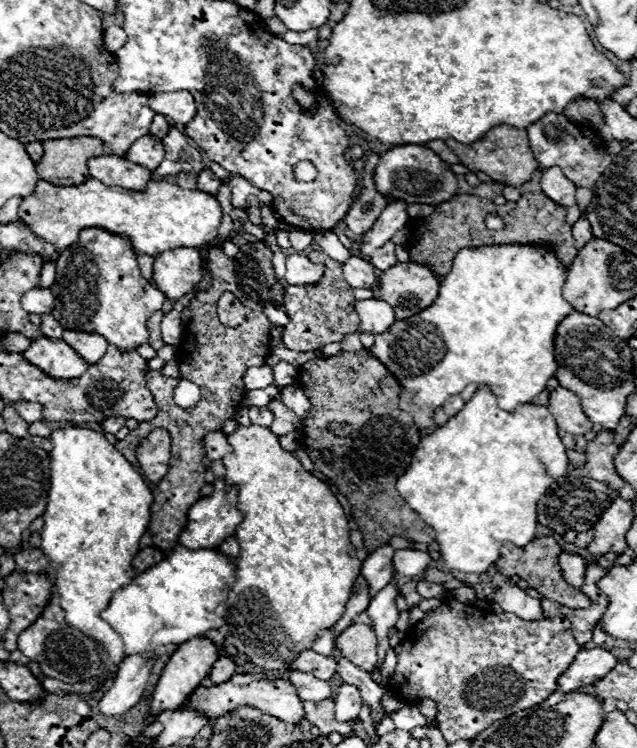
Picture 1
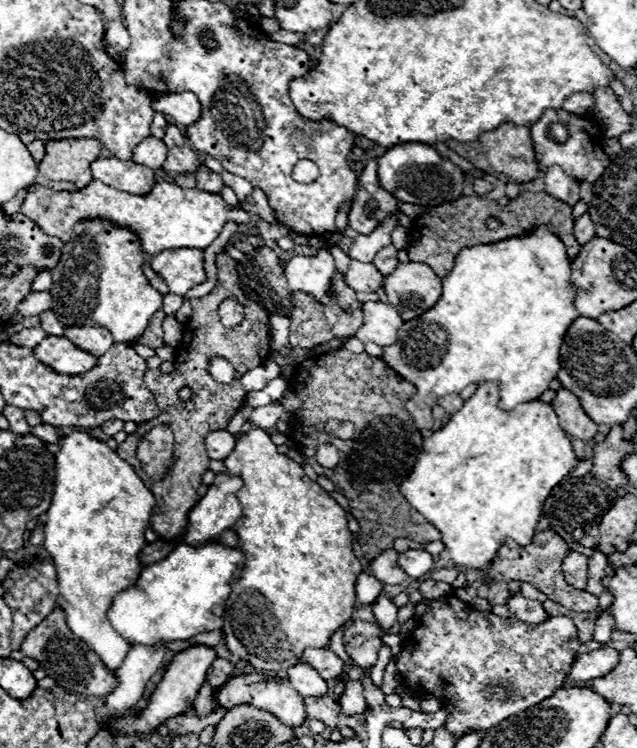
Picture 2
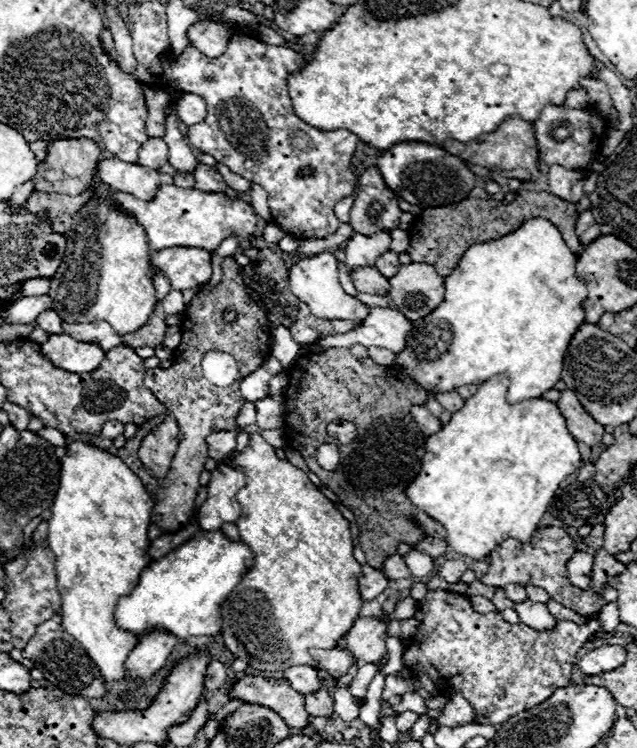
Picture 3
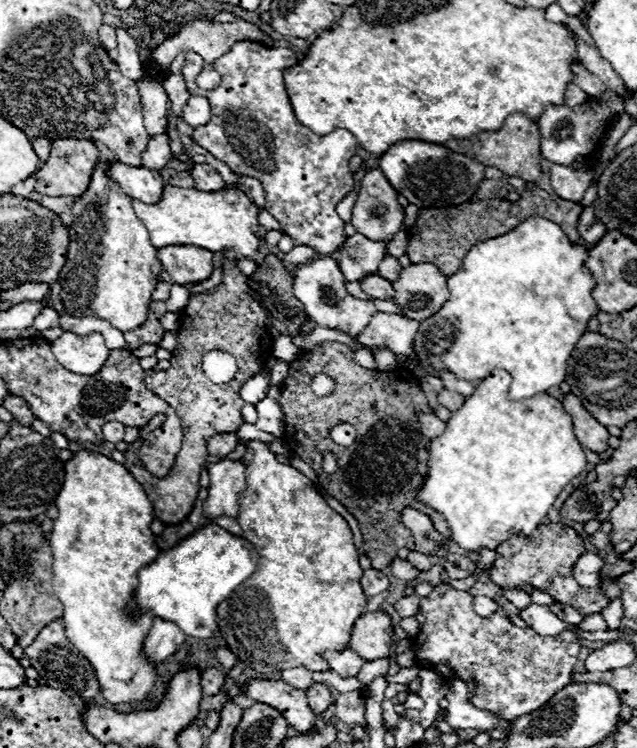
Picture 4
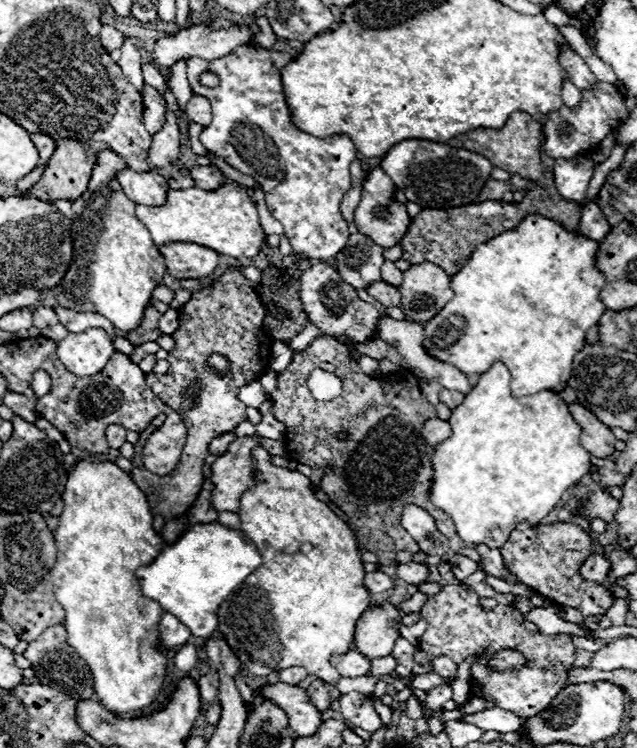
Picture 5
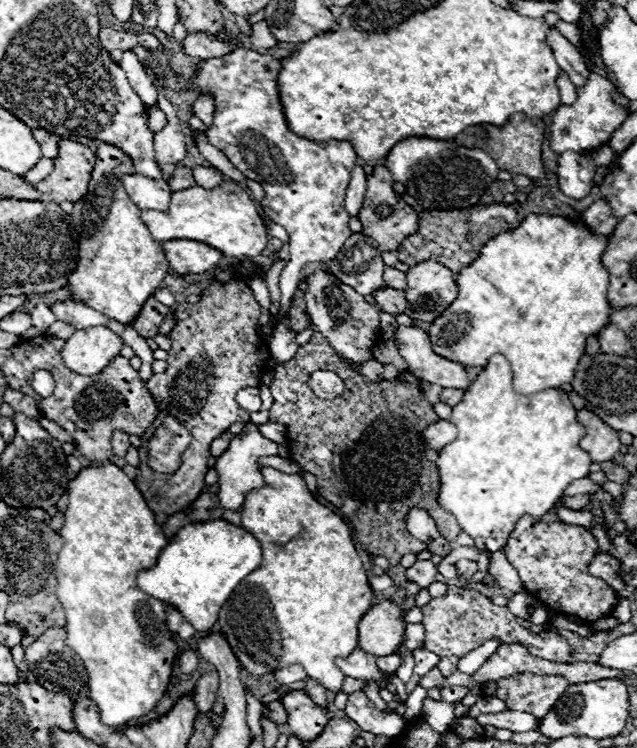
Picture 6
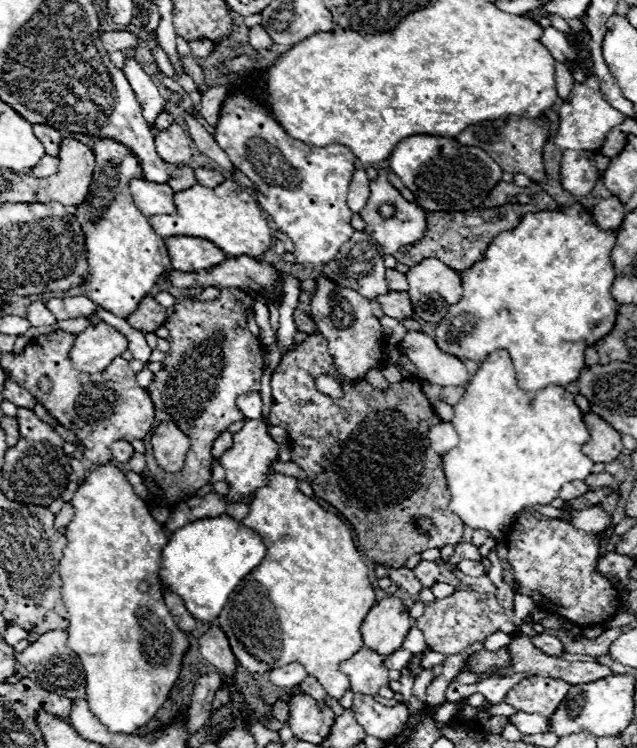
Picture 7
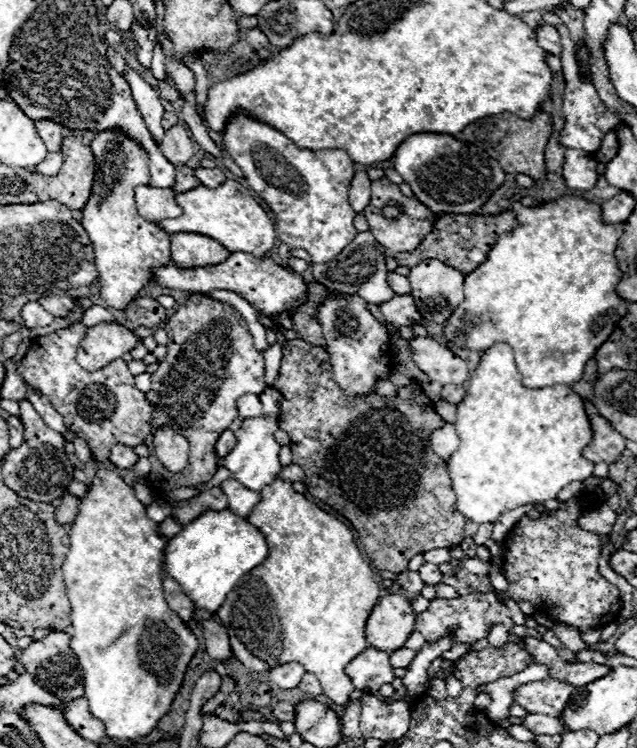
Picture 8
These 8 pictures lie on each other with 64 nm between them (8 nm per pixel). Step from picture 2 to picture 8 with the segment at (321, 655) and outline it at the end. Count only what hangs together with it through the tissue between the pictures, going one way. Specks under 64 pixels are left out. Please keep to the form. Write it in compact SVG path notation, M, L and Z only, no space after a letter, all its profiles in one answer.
M368 648L346 666L346 674L352 678L356 690L378 690L380 684L392 682L396 678L388 656L390 654L386 652Z

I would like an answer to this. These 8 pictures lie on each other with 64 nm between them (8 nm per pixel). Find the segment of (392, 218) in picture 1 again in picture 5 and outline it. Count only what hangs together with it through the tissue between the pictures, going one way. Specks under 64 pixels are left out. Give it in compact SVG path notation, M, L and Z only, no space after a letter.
M352 234L342 252L338 252L334 258L340 278L346 284L354 286L356 290L366 290L370 284L382 280L380 278L380 268L384 264L382 252L384 248L368 240L368 236Z

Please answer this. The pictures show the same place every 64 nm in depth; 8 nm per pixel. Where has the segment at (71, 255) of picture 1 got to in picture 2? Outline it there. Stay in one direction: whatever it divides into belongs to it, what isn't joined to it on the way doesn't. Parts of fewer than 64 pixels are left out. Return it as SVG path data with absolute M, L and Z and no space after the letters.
M82 220L82 222L78 222L76 228L74 228L72 240L62 248L62 256L60 256L58 266L52 270L52 290L50 290L50 294L52 294L52 298L54 298L52 310L56 312L58 320L60 320L64 326L84 326L84 324L86 324L86 326L92 326L92 324L94 324L94 326L106 326L106 328L114 334L114 340L120 342L120 344L126 344L126 342L132 342L134 338L140 338L140 336L144 334L146 326L148 326L150 316L152 316L156 310L162 308L162 296L160 296L160 292L156 292L156 288L150 286L148 278L146 278L144 272L142 272L144 260L146 260L146 254L144 254L144 250L142 250L140 238L138 238L138 234L132 232L130 228L120 228L120 226L112 224L110 220Z

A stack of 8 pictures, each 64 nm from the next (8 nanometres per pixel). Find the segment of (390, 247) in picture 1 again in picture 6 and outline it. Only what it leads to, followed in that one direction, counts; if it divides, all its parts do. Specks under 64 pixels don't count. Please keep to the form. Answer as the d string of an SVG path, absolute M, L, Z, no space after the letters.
M386 266L384 270L384 284L386 286L392 286L396 290L404 290L406 288L406 274L392 268L392 266Z

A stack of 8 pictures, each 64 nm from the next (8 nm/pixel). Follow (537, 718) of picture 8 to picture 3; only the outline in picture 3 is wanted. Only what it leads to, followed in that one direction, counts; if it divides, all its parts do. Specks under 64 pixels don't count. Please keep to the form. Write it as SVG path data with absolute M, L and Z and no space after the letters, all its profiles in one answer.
M457 690L450 691L447 697L447 704L442 710L440 718L432 718L432 724L438 726L466 726L466 724L478 724L478 714L470 706L470 702L462 696L462 692Z

